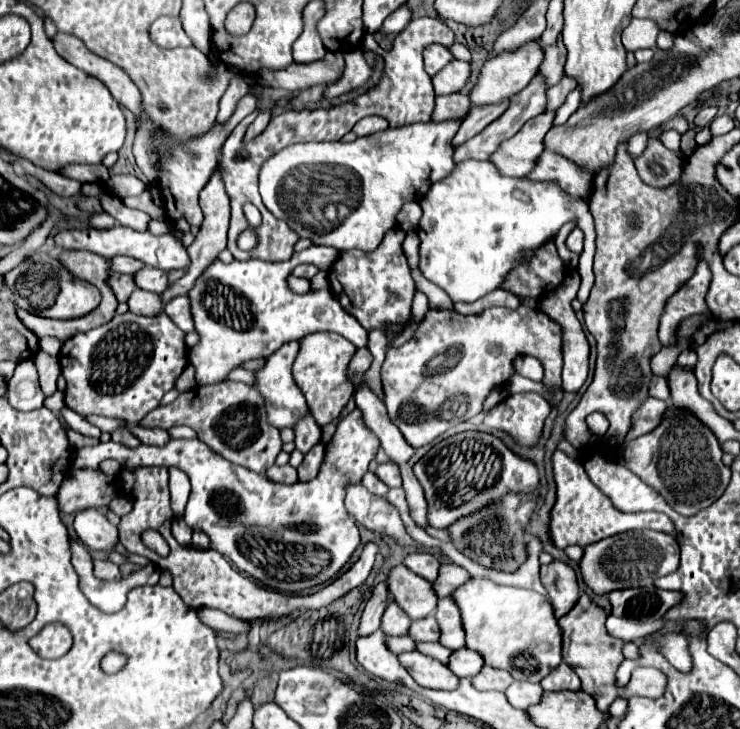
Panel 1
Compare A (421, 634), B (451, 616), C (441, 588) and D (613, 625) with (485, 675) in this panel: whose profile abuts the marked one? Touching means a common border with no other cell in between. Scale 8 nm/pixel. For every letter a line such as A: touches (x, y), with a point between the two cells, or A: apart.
A: apart
B: apart
C: apart
D: apart

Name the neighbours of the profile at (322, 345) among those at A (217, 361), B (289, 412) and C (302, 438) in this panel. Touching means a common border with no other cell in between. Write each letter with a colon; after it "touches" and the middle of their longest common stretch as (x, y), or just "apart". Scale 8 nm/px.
A: touches (332, 332)
B: touches (295, 379)
C: touches (314, 418)

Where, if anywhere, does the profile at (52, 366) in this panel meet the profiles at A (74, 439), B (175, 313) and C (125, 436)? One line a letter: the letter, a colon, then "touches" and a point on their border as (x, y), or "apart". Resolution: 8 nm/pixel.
A: apart
B: apart
C: apart

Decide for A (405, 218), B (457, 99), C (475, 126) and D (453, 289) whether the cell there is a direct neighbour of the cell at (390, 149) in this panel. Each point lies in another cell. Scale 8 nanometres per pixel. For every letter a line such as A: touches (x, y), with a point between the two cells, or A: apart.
A: touches (400, 210)
B: touches (446, 119)
C: touches (454, 135)
D: touches (435, 183)

